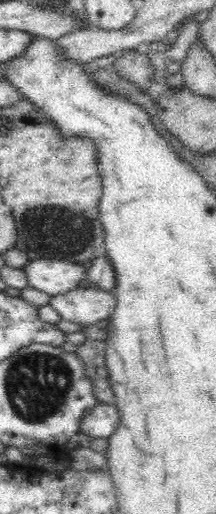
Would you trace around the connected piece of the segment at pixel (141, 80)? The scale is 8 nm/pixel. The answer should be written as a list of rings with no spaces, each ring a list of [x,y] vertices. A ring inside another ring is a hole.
[[[138,49],[121,51],[116,55],[113,66],[120,76],[132,81],[138,89],[146,93],[148,81],[152,77],[161,78],[149,62],[148,55]]]

